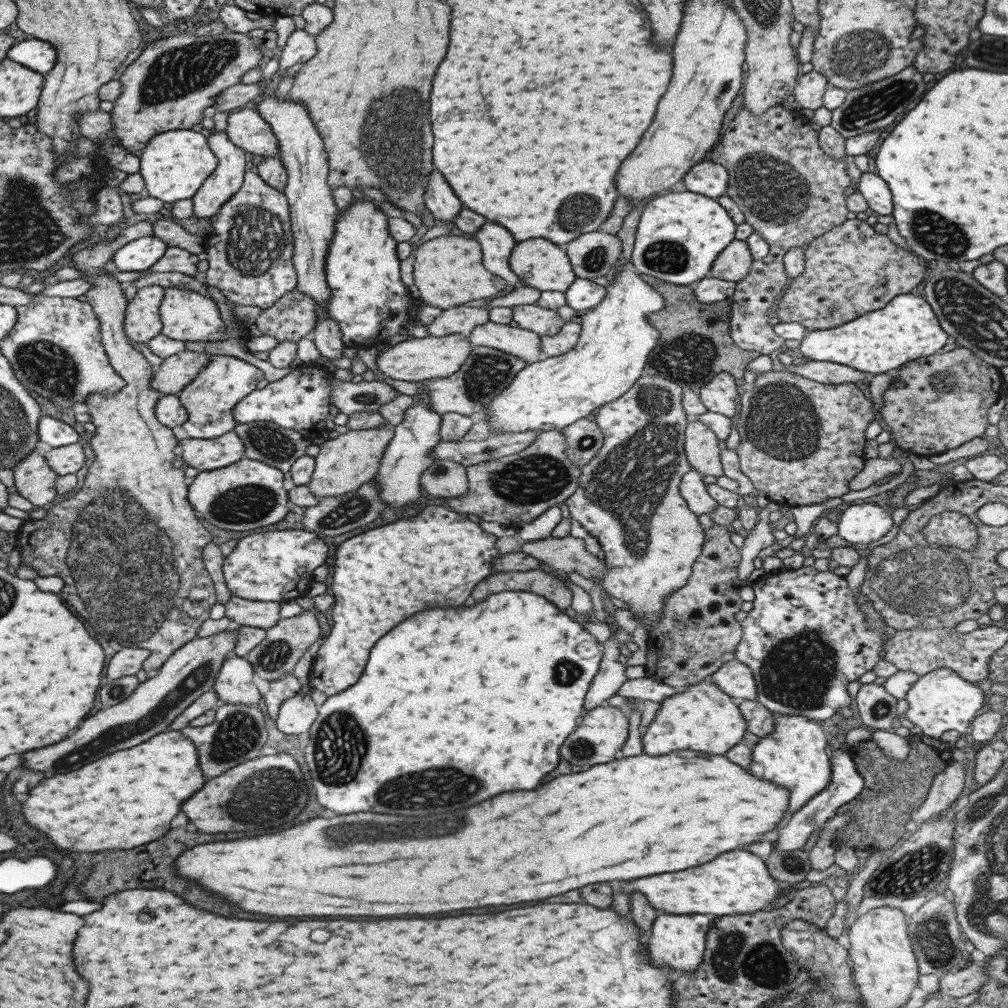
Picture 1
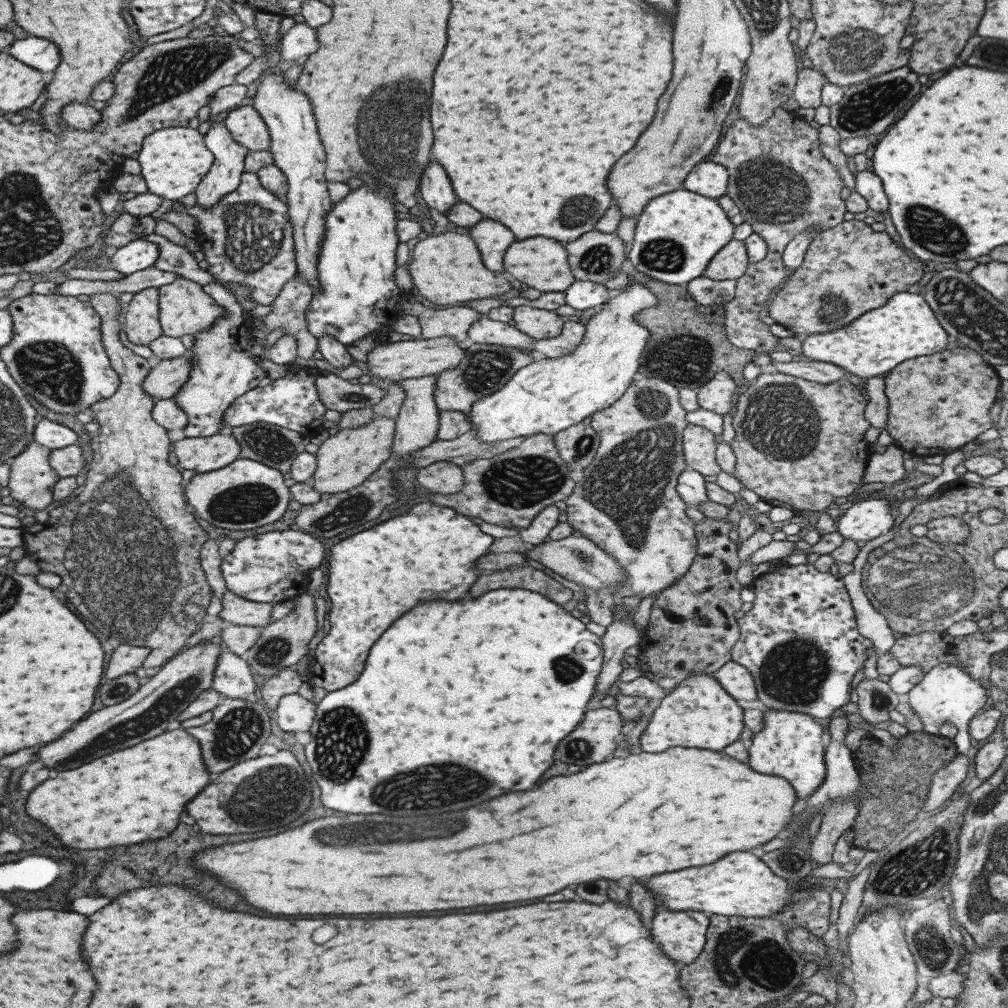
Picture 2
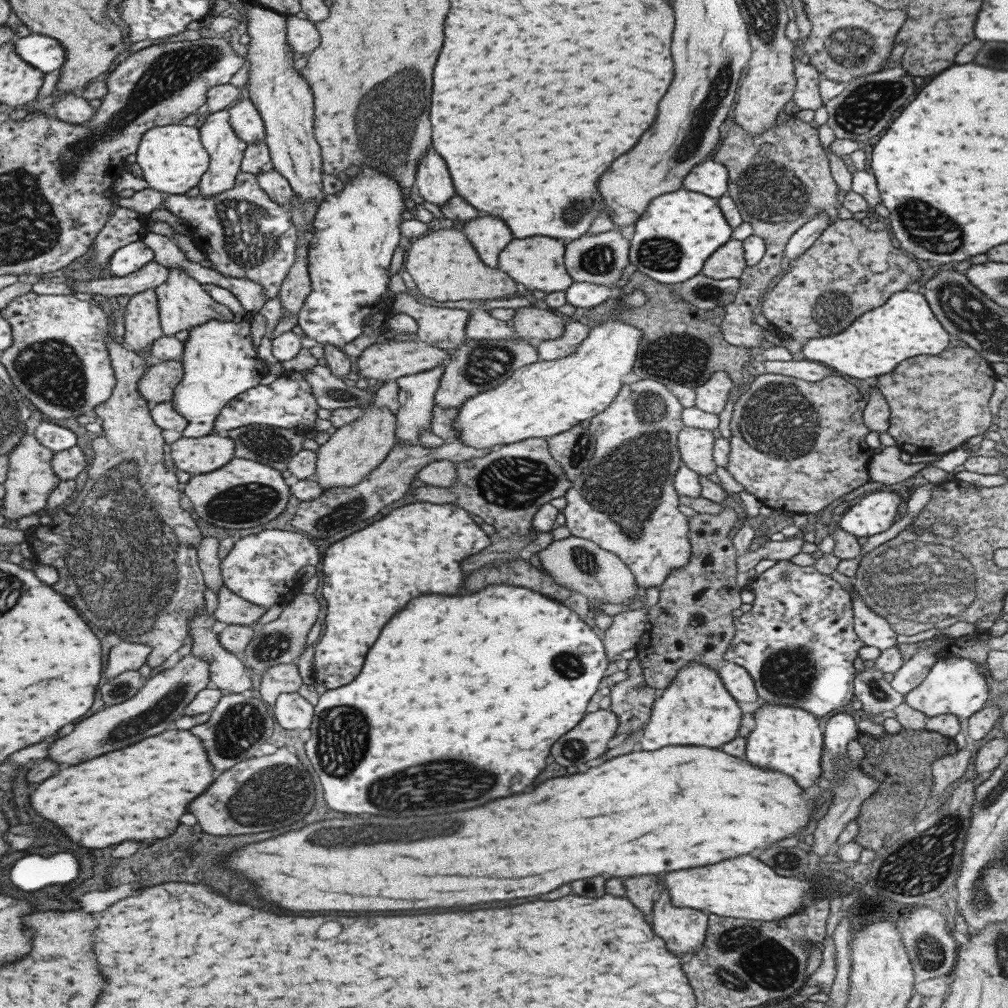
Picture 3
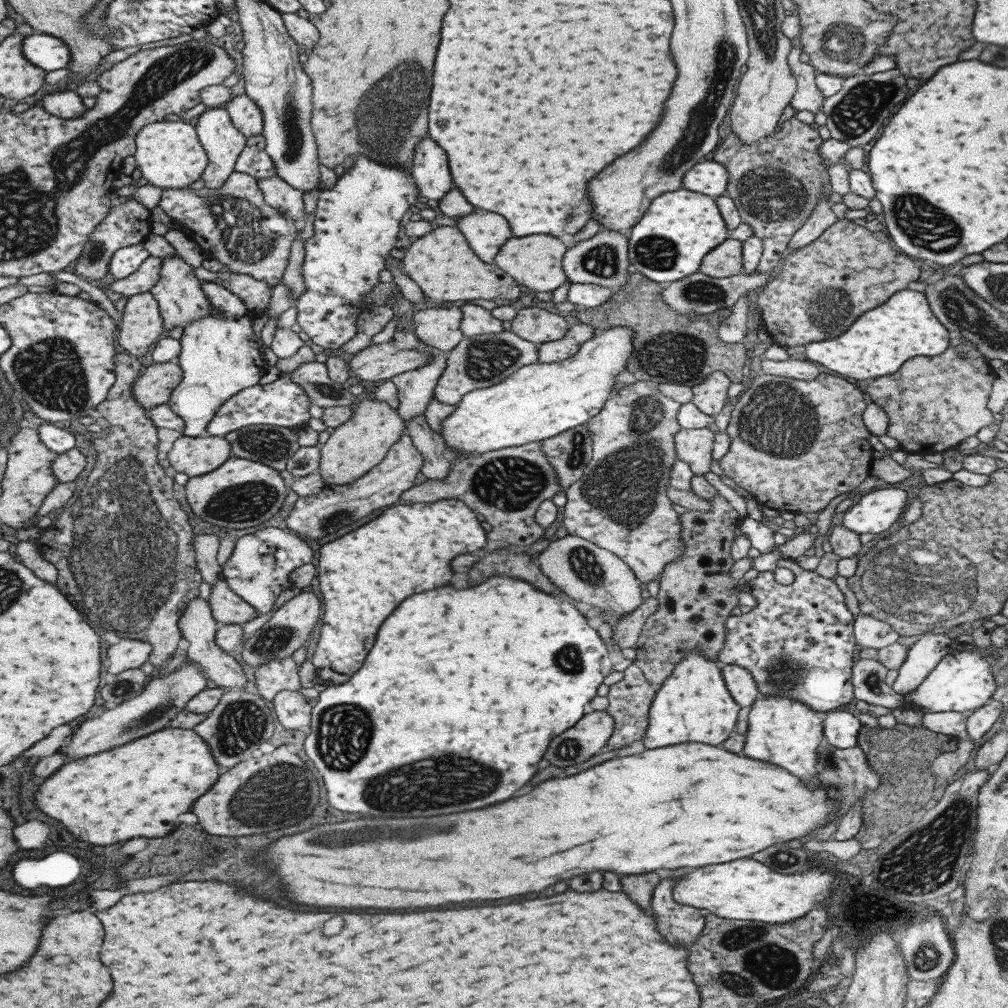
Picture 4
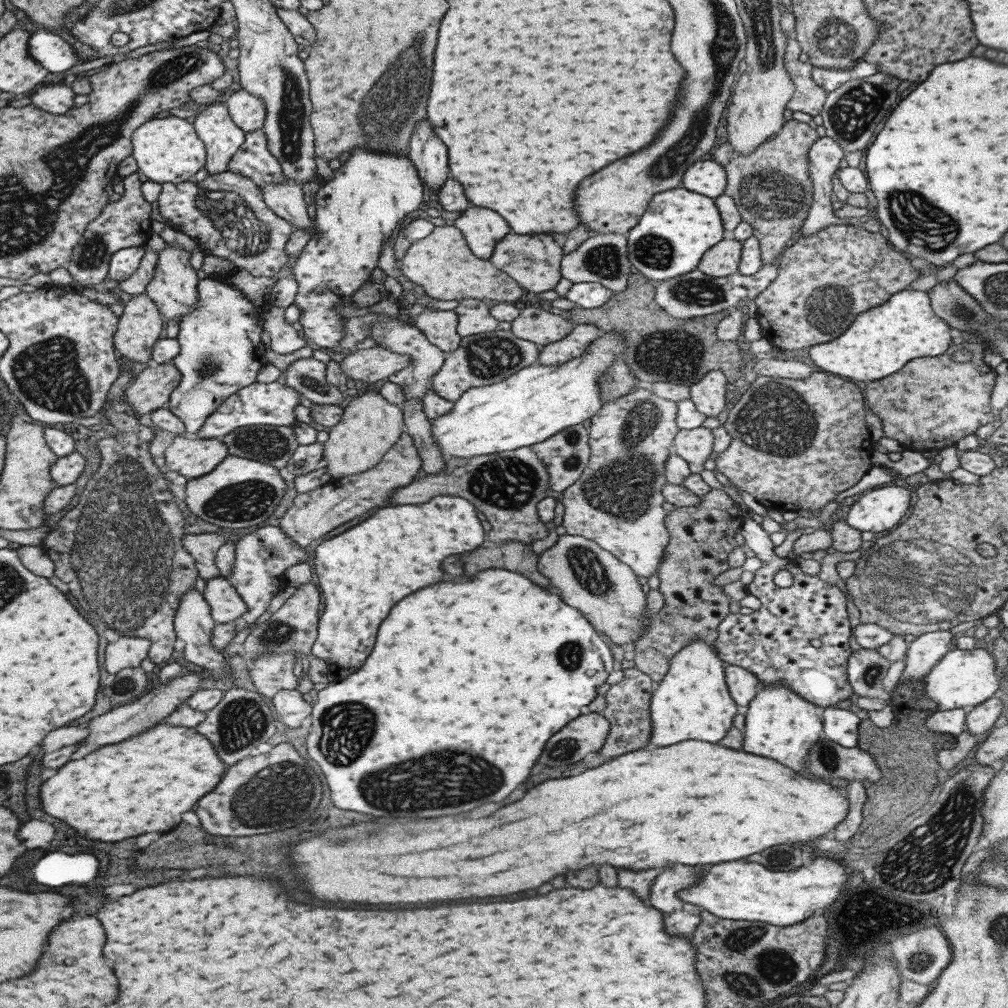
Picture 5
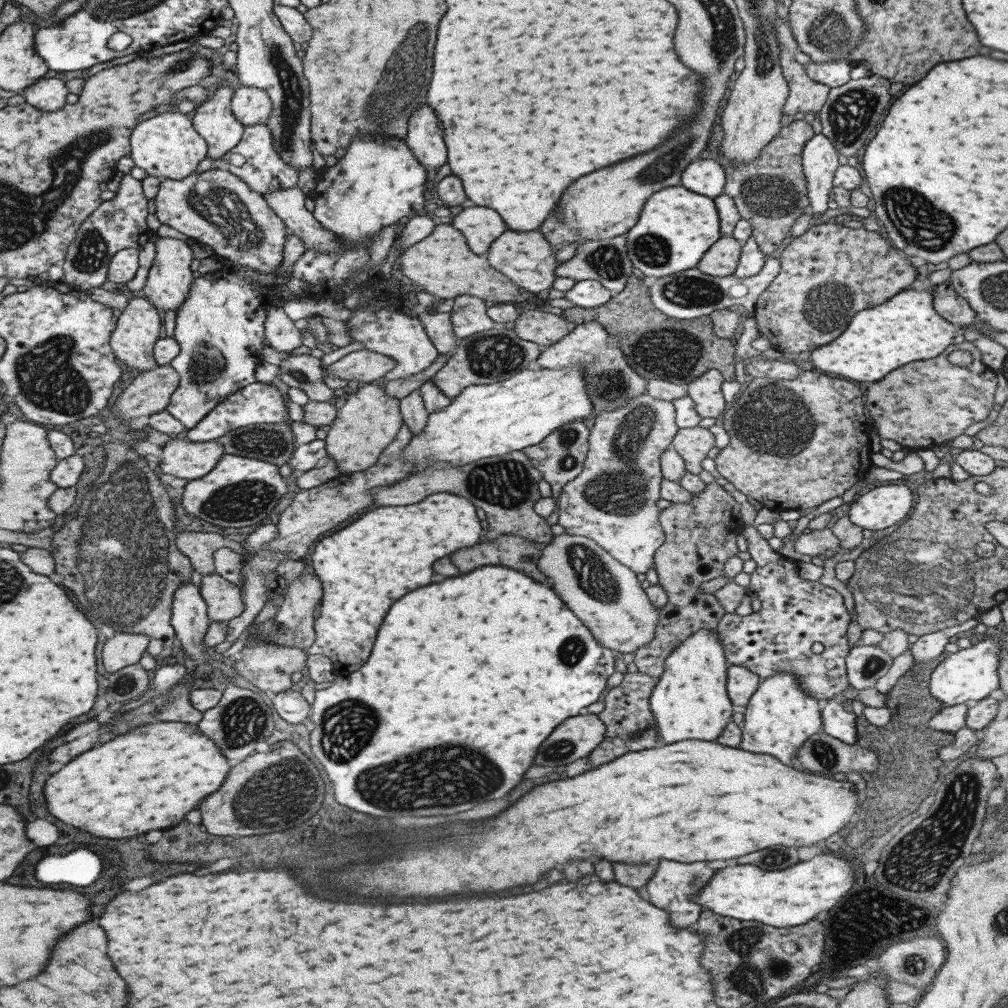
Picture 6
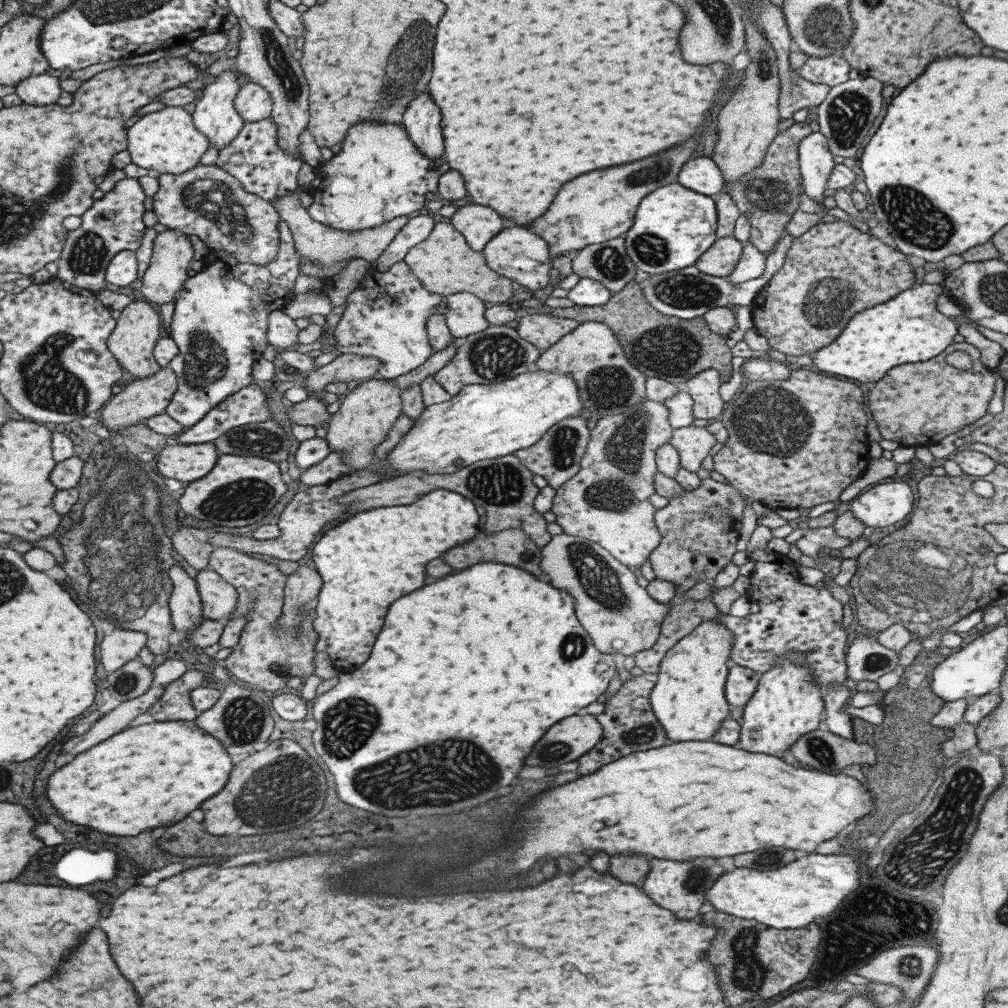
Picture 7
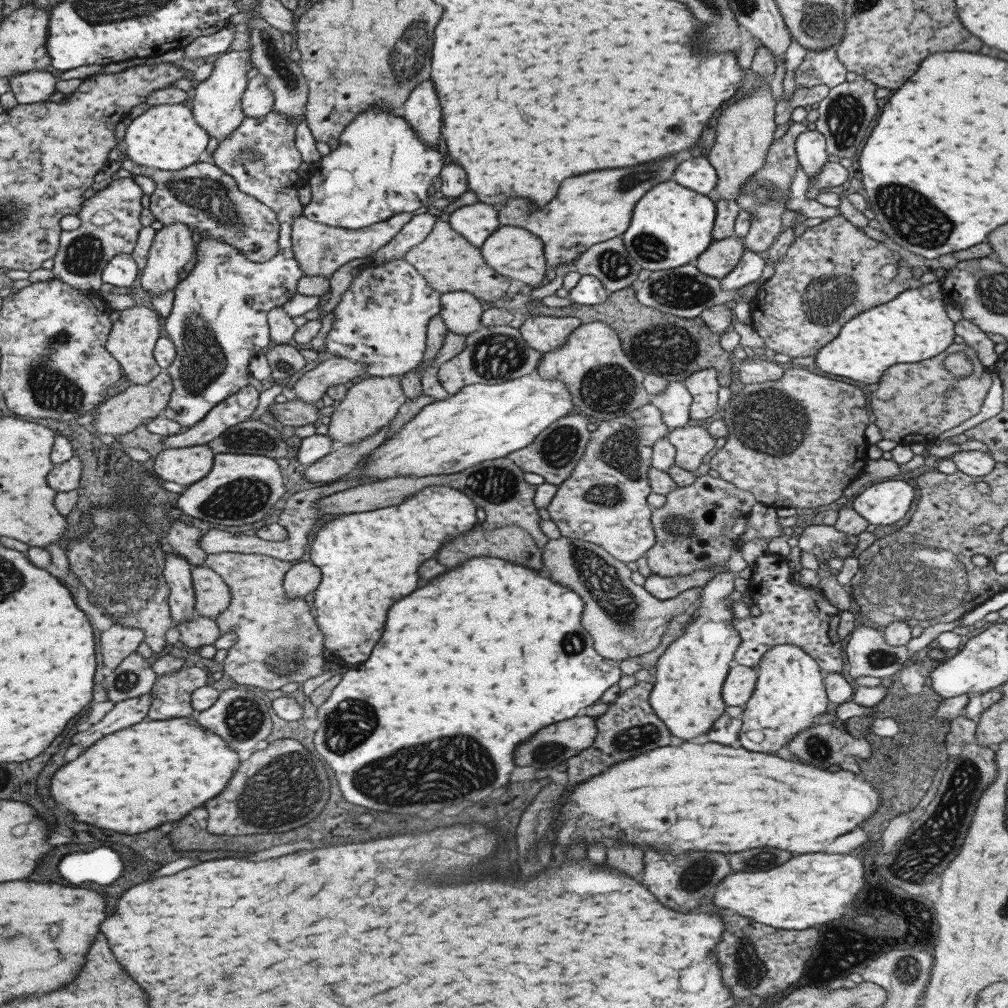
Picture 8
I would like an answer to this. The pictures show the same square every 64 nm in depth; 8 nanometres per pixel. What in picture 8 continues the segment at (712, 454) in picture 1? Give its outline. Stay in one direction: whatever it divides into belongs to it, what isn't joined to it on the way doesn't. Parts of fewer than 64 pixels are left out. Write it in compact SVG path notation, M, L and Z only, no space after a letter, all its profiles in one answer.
M698 424L676 428L668 434L668 439L676 449L674 464L697 473L704 456L714 448L716 438L708 433L706 424Z

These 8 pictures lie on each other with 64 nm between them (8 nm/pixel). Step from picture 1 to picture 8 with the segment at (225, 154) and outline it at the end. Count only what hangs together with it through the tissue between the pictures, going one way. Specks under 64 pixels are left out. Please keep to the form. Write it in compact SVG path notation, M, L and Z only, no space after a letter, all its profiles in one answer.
M250 50L226 51L213 62L214 68L211 75L196 83L192 89L190 102L193 103L193 116L200 128L204 128L209 136L216 140L226 140L244 120L245 116L240 106L240 97L248 86L248 71L251 70Z

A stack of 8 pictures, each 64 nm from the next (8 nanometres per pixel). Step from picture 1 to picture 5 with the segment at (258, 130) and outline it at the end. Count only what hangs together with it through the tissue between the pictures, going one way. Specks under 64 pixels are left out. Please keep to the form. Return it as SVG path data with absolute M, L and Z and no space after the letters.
M241 89L234 92L226 101L228 112L236 126L245 133L263 128L266 120L264 100Z

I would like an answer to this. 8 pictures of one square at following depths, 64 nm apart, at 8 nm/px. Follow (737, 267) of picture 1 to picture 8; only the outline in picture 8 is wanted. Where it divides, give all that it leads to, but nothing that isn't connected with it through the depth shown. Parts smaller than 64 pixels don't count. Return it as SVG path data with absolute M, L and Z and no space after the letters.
M735 236L715 240L713 244L694 261L699 272L713 278L725 278L739 263L746 248Z

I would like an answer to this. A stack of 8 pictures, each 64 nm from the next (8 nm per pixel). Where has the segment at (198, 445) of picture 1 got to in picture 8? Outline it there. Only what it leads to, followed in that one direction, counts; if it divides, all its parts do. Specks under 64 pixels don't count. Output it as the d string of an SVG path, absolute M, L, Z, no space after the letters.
M208 445L168 447L158 454L153 467L160 479L188 487L207 476L214 456Z

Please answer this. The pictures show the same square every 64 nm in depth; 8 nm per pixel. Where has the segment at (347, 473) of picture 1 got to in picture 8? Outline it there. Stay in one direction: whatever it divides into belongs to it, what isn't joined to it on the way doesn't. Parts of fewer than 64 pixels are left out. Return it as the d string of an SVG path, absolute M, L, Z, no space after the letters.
M376 376L363 379L348 388L345 397L335 405L327 435L336 445L358 444L360 440L376 434L386 424L390 424L406 400L401 387L401 376L384 378Z

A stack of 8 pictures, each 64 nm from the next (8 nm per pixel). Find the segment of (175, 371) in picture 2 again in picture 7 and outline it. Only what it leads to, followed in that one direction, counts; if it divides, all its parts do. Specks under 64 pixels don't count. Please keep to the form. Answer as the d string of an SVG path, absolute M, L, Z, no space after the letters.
M161 367L154 375L130 382L124 390L115 394L99 411L100 425L109 431L119 432L124 427L136 425L142 418L164 413L177 390L176 373L170 367Z

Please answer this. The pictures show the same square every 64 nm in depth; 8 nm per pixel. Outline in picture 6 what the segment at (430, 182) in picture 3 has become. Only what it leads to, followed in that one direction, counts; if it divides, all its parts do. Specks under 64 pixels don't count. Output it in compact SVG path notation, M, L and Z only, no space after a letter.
M424 104L408 122L406 144L414 158L426 168L426 172L438 172L446 164L446 146L432 114L432 108Z

